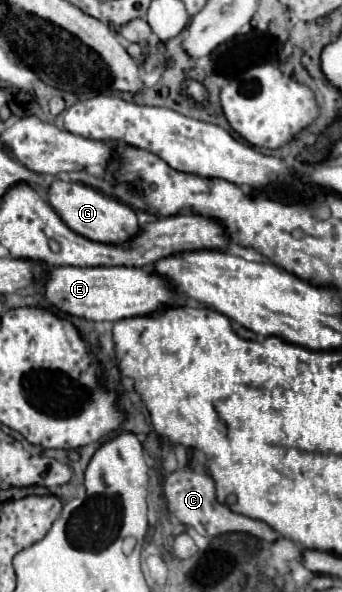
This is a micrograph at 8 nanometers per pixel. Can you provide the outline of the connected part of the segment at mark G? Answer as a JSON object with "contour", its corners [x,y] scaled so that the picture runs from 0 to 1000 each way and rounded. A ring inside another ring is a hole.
{"contour":[[[158,304],[140,314],[135,328],[140,328],[140,345],[187,372],[187,378],[246,402],[263,402],[275,409],[304,409],[304,412],[316,412],[316,409],[357,412],[409,392],[404,368],[380,348],[368,348],[345,338],[327,338],[316,331],[298,331],[298,324],[275,321],[269,314],[228,311],[228,307]]]}

